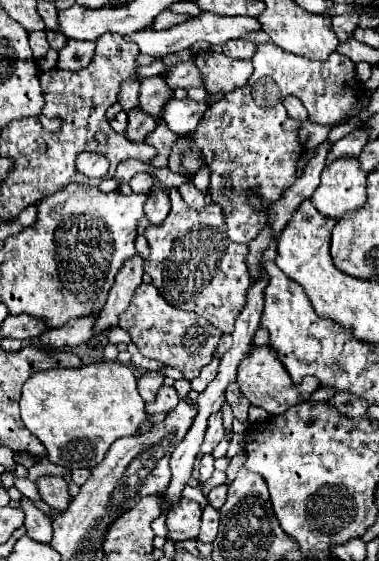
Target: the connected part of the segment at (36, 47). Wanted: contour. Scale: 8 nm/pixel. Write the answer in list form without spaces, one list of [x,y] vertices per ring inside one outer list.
[[[40,30],[40,32],[30,32],[28,38],[30,38],[30,48],[32,48],[36,60],[42,58],[44,52],[50,50],[50,46],[48,46],[48,42],[46,42],[46,32],[44,32],[44,30]]]

